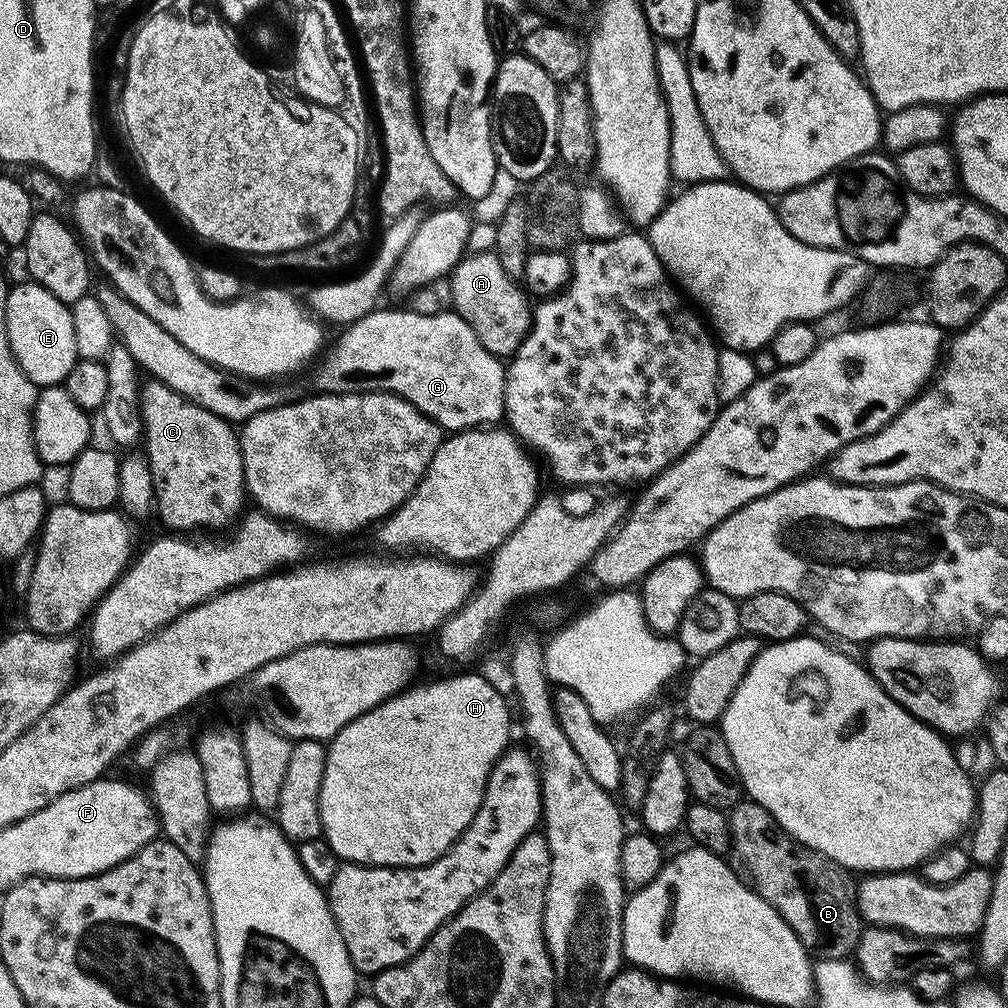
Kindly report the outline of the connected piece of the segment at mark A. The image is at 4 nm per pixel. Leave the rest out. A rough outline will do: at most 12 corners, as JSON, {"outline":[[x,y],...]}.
{"outline":[[495,251],[452,269],[451,307],[495,356],[532,328],[529,293]]}

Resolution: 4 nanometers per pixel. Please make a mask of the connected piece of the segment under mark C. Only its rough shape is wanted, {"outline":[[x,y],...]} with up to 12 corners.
{"outline":[[140,386],[154,512],[176,534],[246,508],[237,429]]}

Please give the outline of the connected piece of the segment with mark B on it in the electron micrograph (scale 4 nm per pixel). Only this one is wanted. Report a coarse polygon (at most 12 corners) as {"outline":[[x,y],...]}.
{"outline":[[751,798],[732,869],[825,960],[860,942],[848,869]]}

